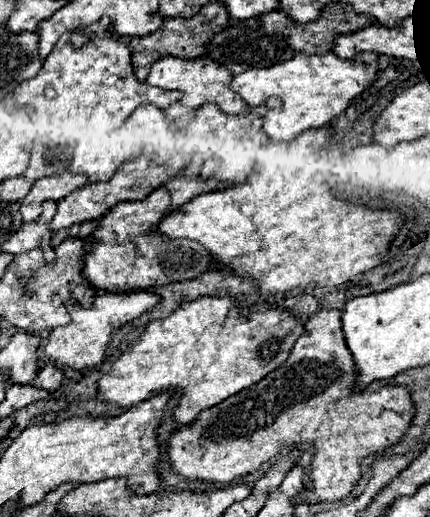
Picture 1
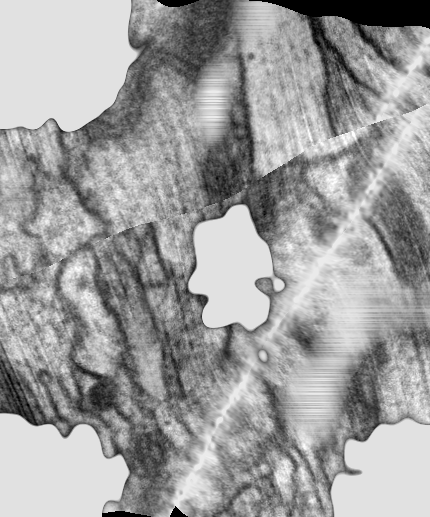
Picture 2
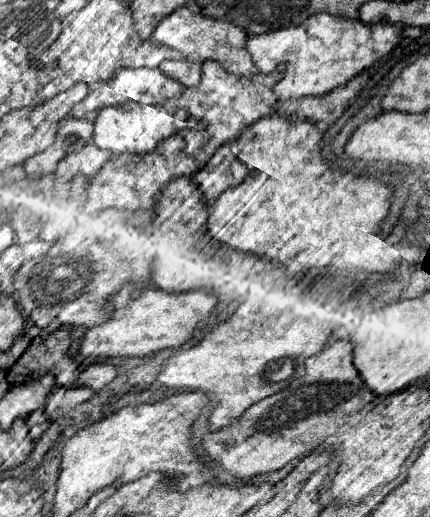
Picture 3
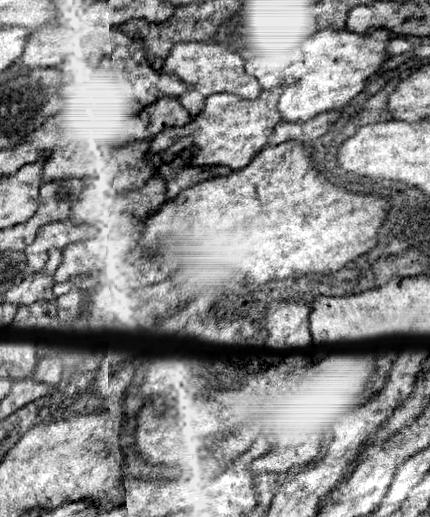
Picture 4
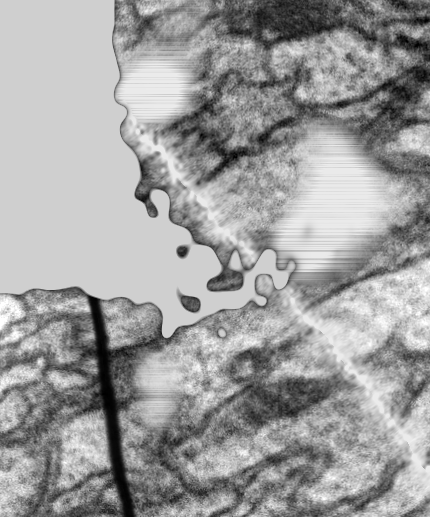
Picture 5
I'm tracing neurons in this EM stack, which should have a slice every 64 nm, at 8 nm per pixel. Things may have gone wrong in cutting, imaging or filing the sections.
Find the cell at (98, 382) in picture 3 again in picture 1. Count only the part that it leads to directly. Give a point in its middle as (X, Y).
(50, 378)

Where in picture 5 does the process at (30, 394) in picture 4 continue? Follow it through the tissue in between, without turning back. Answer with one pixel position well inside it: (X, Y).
(62, 377)

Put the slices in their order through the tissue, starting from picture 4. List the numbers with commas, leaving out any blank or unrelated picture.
4, 1, 2, 3, 5

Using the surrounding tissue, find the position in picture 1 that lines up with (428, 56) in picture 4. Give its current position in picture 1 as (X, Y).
(406, 78)

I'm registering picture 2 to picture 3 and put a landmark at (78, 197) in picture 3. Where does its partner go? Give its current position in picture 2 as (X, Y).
(150, 394)

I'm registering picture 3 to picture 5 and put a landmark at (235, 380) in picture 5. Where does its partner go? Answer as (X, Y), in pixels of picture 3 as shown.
(274, 381)

